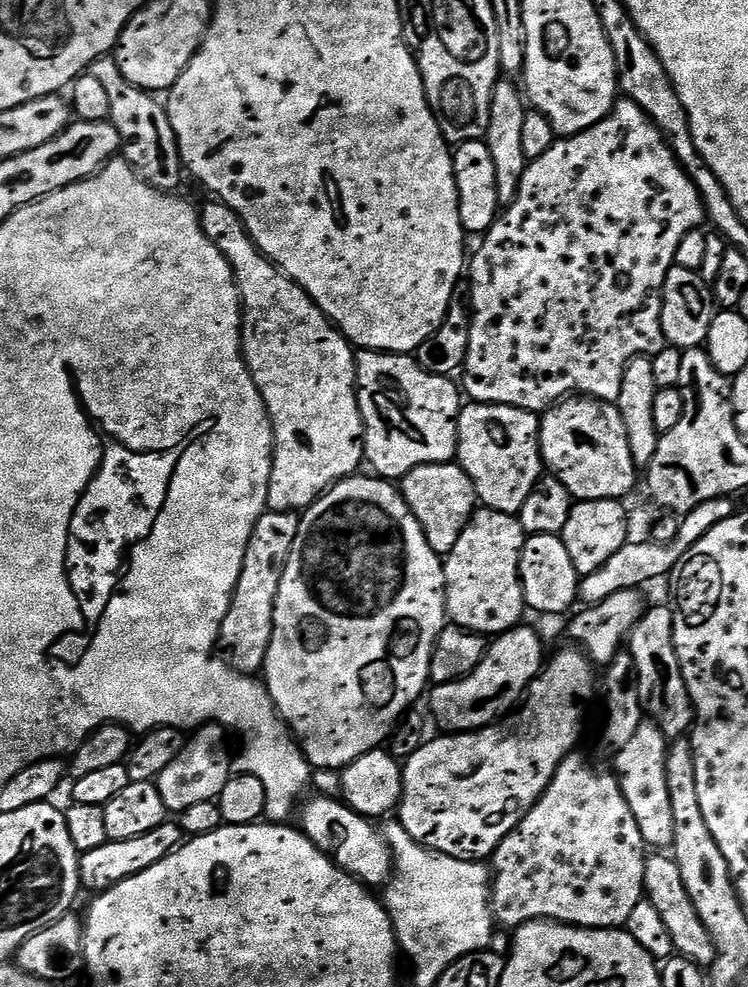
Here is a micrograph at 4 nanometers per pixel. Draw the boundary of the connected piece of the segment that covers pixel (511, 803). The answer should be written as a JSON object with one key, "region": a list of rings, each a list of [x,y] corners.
{"region":[[[568,646],[565,652],[558,653],[553,660],[551,657],[545,663],[540,675],[528,685],[528,691],[522,703],[511,714],[497,720],[495,724],[487,724],[484,728],[479,728],[477,732],[439,734],[440,736],[434,737],[435,735],[433,735],[431,738],[425,739],[424,745],[418,750],[414,750],[414,754],[406,757],[402,764],[404,789],[398,809],[398,822],[404,827],[406,834],[410,834],[410,838],[414,838],[414,842],[418,842],[423,848],[429,848],[438,854],[446,854],[450,858],[458,858],[459,860],[487,861],[496,851],[496,847],[520,825],[522,818],[526,818],[528,811],[538,803],[540,795],[550,786],[560,763],[577,751],[576,743],[579,742],[580,735],[584,732],[584,719],[588,716],[588,707],[591,706],[595,696],[597,699],[597,669],[583,651]]]}

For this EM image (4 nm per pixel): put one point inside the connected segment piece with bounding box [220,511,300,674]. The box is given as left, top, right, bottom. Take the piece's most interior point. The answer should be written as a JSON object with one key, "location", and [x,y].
{"location":[246,631]}

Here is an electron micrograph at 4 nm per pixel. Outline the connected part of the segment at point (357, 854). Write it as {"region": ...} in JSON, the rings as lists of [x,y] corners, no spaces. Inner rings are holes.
{"region":[[[320,796],[317,800],[307,800],[303,801],[298,812],[298,817],[300,816],[298,827],[301,832],[306,834],[306,838],[310,838],[310,842],[314,842],[314,846],[318,846],[318,850],[322,850],[339,868],[346,870],[356,879],[361,880],[362,883],[369,886],[387,885],[392,878],[392,851],[384,840],[383,831],[379,827],[375,828],[372,825],[375,823],[369,817],[359,816],[353,808],[349,808],[339,799],[336,801],[331,800],[328,796]]]}

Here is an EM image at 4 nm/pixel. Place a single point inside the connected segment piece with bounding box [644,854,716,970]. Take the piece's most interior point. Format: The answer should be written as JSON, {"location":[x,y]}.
{"location":[663,885]}

